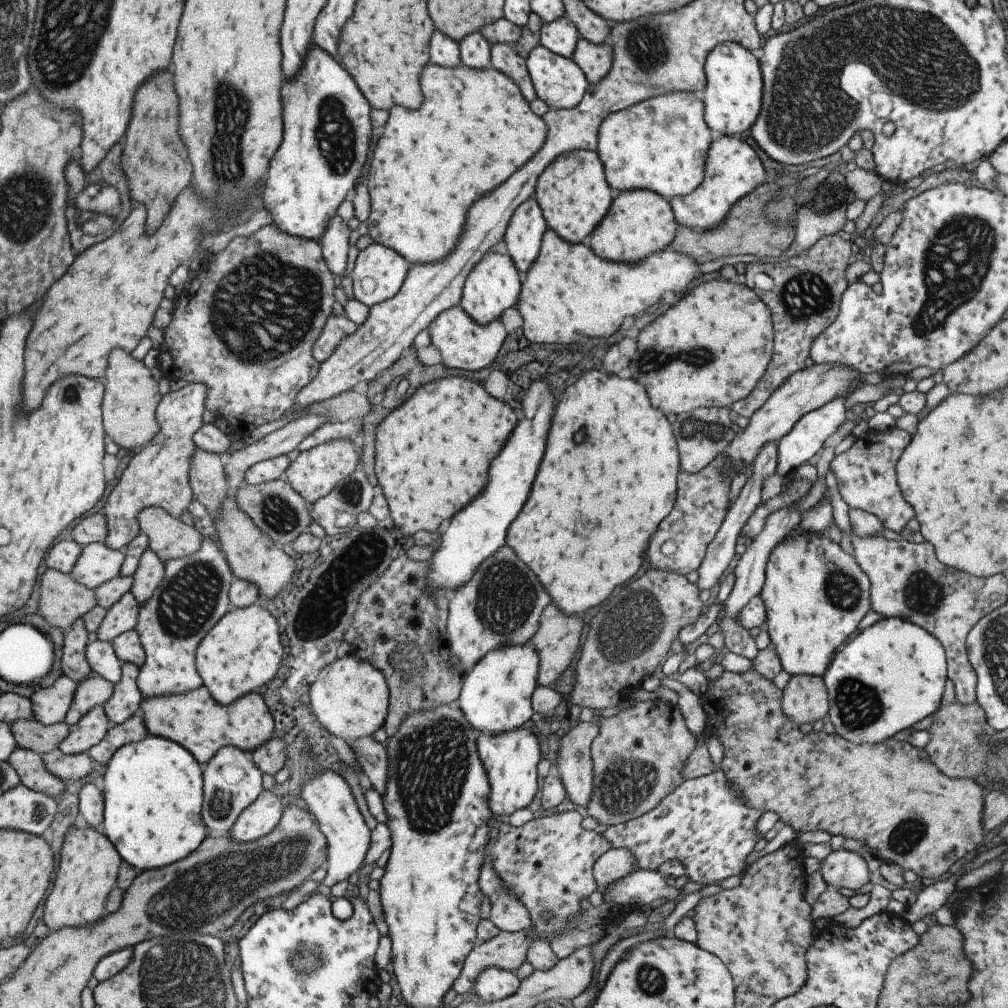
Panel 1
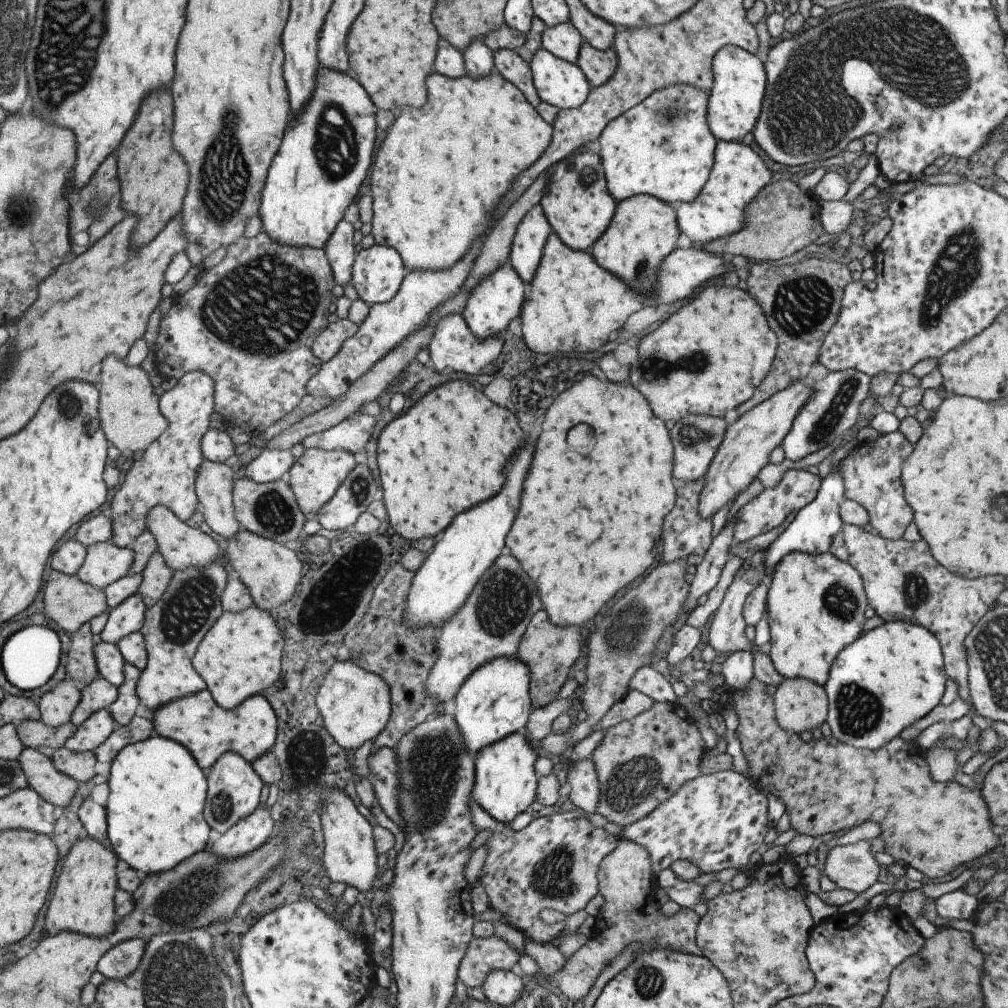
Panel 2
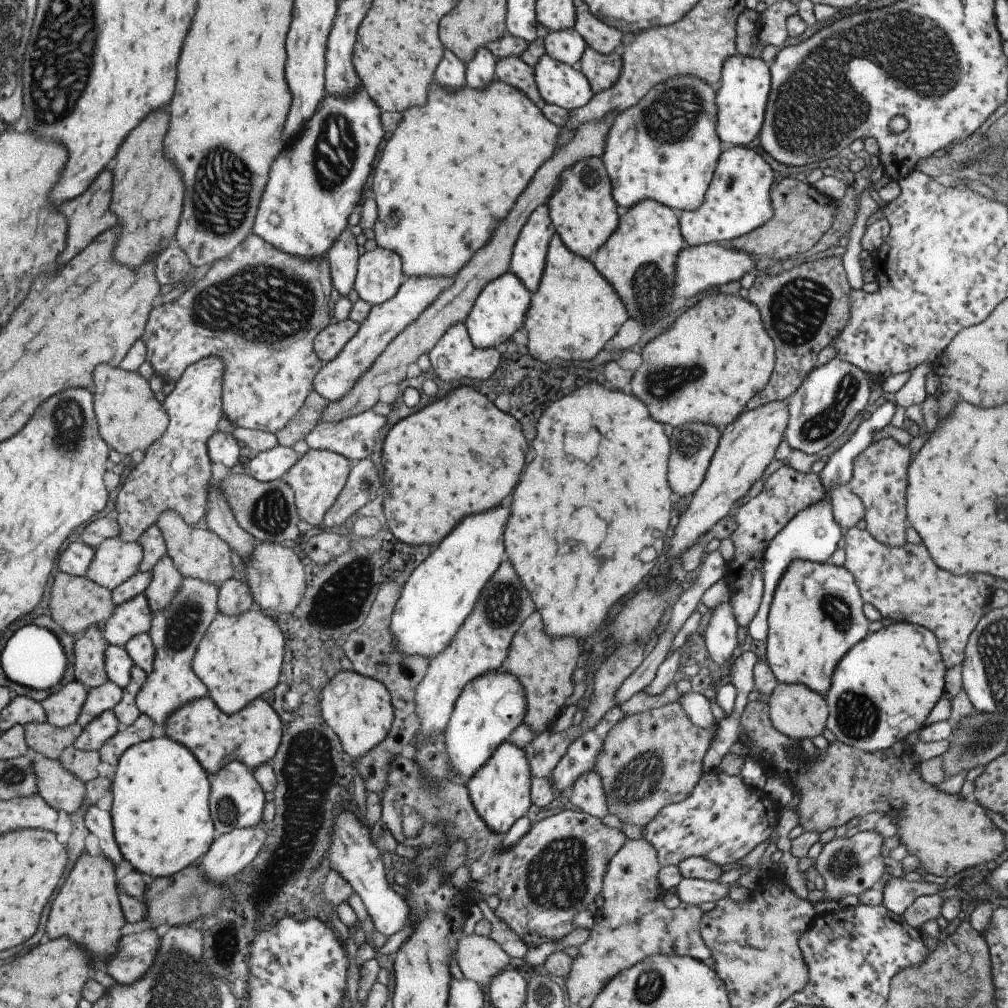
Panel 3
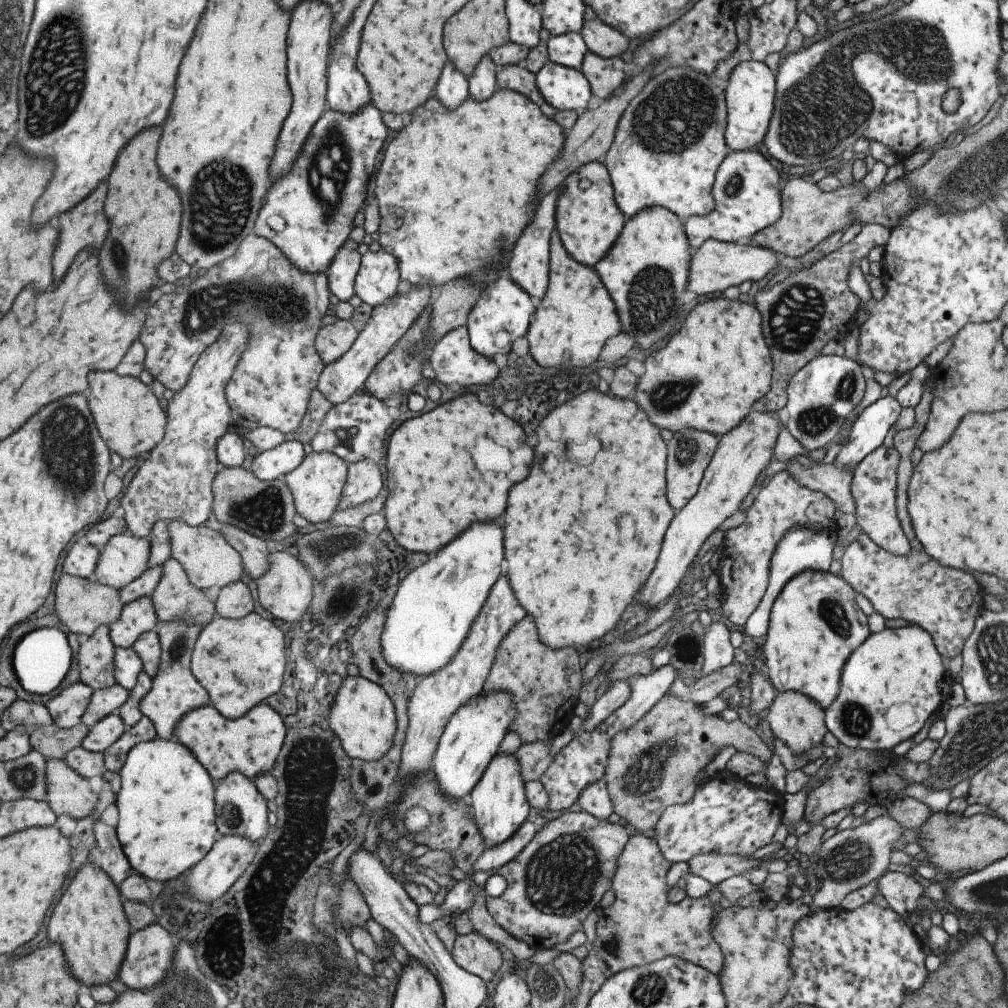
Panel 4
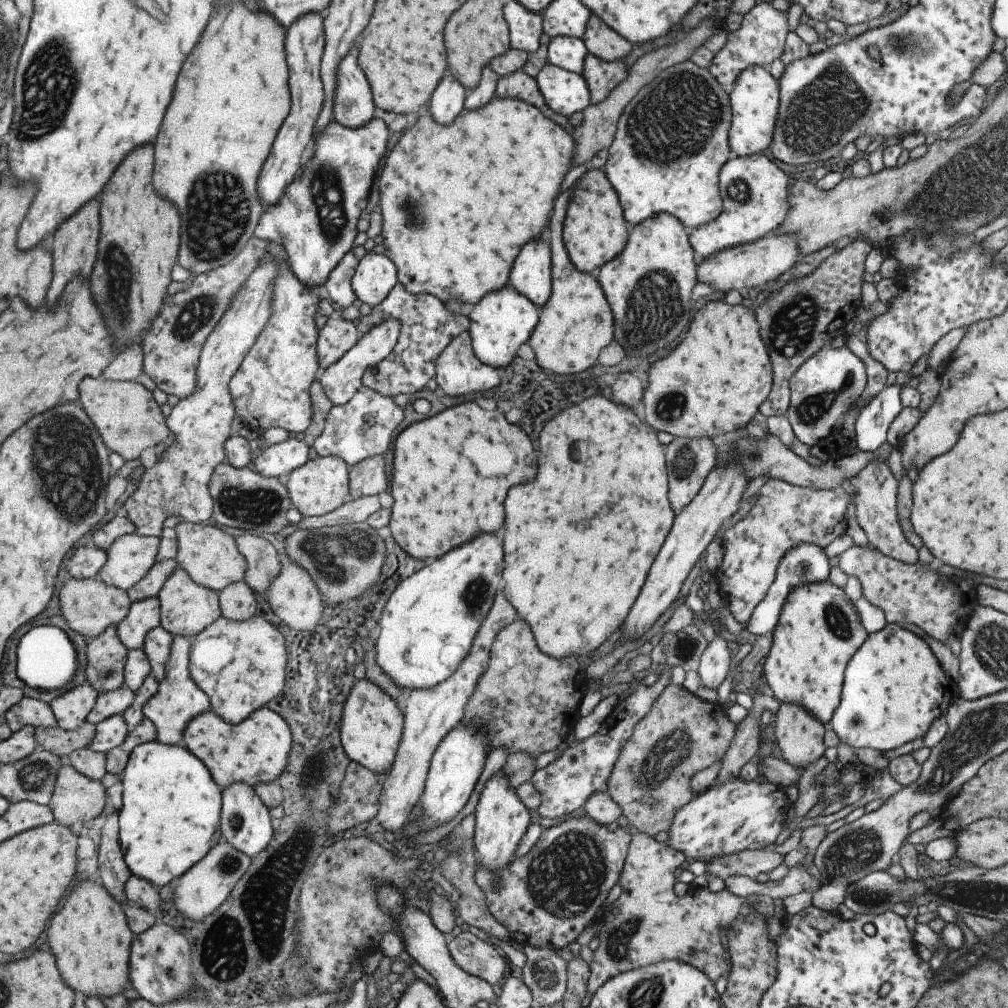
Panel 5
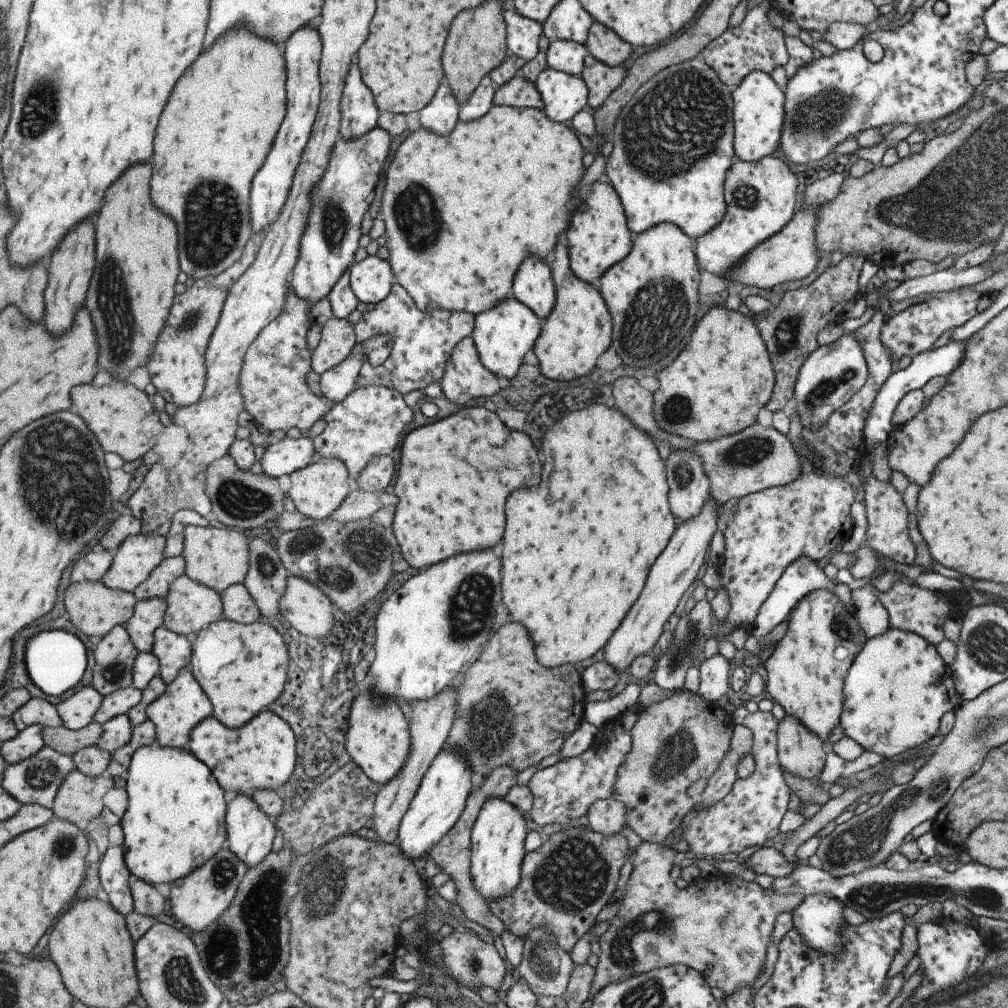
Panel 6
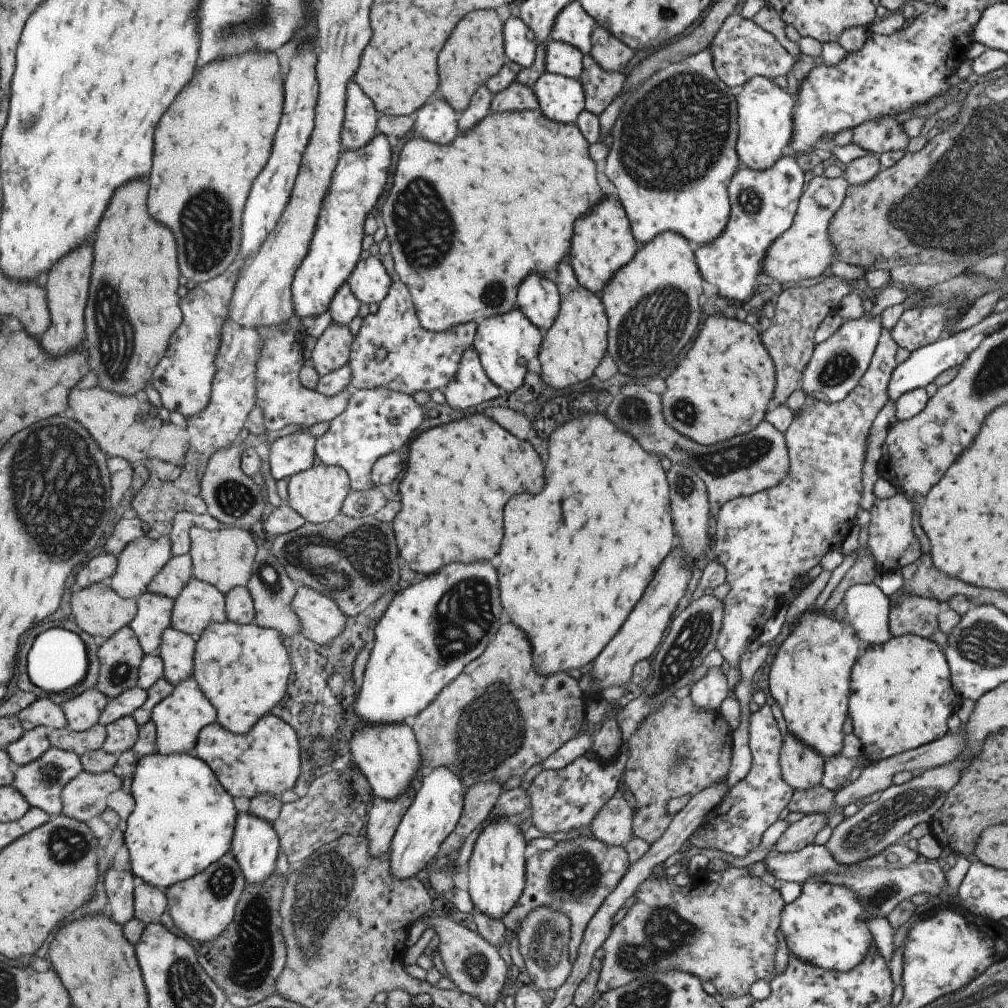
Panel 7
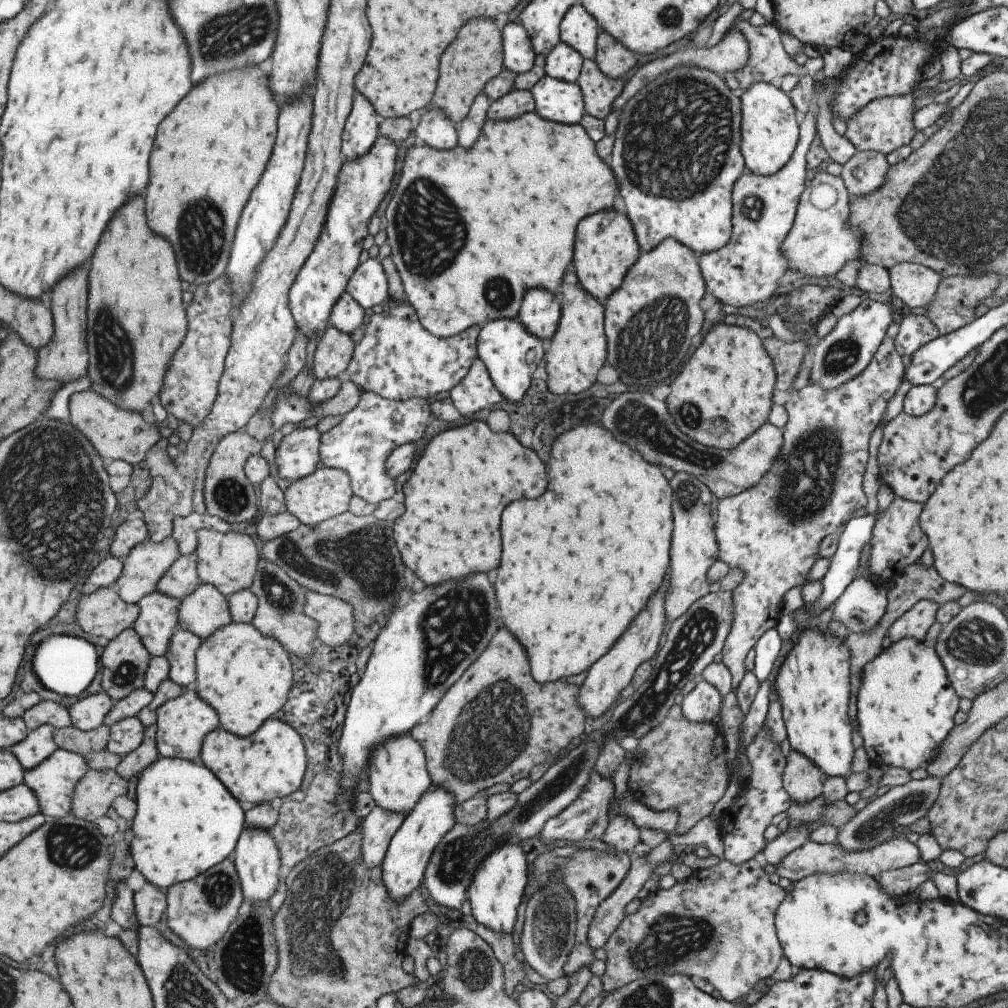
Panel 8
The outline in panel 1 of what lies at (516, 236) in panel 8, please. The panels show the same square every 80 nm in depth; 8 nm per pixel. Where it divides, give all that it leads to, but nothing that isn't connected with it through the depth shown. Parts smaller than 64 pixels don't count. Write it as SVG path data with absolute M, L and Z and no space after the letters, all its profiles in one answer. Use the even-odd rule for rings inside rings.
M461 63L451 68L425 64L419 72L419 86L423 102L417 110L399 106L389 110L389 120L383 124L381 136L371 152L365 186L370 196L366 220L369 238L398 252L411 265L435 263L446 257L458 243L463 223L466 224L465 206L505 182L511 172L541 148L546 135L545 123L531 112L517 85L491 66L475 70Z

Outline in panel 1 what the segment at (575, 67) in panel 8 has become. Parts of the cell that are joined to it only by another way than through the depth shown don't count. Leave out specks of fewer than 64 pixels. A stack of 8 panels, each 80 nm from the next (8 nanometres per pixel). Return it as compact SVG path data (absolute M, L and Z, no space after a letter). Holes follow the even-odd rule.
M566 16L540 24L538 44L563 58L571 58L578 38L577 29Z

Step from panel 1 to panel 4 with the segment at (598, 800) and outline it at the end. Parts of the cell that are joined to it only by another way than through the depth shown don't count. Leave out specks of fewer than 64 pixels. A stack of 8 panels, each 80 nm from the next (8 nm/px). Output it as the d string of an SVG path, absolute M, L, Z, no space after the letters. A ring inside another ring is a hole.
M665 694L643 716L640 716L639 720L611 737L608 760L602 779L608 792L612 812L620 816L622 823L628 828L640 831L653 828L659 815L668 806L691 800L696 786L695 776L725 746L733 746L737 751L749 753L765 765L771 760L770 748L766 747L763 740L756 735L753 725L745 721L743 717L725 722L718 714L701 714L697 704L691 701L682 701Z

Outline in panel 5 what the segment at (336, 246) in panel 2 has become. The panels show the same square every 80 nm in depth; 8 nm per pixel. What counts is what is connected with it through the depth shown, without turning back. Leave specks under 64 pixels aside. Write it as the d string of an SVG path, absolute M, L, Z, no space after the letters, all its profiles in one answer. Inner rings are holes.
M352 251L345 252L335 268L327 275L326 282L322 284L323 294L332 302L337 312L351 305L356 298L350 280L357 263L358 260Z

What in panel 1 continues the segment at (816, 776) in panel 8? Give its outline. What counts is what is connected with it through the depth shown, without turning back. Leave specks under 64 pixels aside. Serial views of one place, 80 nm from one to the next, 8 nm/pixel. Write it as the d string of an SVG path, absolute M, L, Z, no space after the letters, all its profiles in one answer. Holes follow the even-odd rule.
M791 675L782 690L782 711L797 726L825 718L828 694L821 675Z

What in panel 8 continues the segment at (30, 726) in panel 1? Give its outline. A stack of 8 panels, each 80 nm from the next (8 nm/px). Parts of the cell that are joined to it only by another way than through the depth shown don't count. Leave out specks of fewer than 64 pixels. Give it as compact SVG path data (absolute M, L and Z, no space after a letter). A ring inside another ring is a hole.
M101 723L90 731L80 731L73 726L54 729L52 737L57 749L63 749L81 756L105 749L109 726Z

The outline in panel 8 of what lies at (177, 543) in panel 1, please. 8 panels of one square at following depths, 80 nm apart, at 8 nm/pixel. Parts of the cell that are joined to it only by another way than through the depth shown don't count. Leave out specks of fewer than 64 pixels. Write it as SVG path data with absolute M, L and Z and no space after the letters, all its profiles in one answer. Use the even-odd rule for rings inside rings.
M201 529L196 532L196 571L201 583L212 584L224 597L238 590L249 589L256 573L259 552L255 542L243 532L217 532Z

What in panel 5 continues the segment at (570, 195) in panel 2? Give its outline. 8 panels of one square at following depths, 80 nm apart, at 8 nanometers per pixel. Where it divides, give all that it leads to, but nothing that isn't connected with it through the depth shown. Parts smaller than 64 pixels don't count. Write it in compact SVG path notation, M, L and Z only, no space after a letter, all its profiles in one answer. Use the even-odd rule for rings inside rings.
M589 166L587 170L574 181L572 188L573 190L570 192L571 196L565 207L564 219L562 220L561 239L571 264L579 272L595 274L602 264L614 259L619 252L622 252L623 245L626 242L629 224L627 224L623 218L617 195L611 183L607 180L602 168L594 169Z

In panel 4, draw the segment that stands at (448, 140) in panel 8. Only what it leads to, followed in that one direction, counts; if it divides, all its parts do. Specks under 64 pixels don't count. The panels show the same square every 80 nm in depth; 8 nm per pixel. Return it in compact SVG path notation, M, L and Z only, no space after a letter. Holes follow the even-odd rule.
M445 62L441 68L435 96L445 108L453 108L457 102L468 98L468 83L462 73L459 73L451 62Z

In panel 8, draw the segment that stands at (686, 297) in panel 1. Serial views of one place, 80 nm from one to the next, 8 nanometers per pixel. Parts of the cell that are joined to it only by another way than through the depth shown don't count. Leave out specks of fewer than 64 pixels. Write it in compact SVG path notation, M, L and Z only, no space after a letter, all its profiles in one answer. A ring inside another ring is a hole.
M713 324L703 336L701 344L687 358L679 374L671 380L669 396L663 401L675 426L696 443L704 447L728 449L753 434L763 423L768 422L771 394L774 388L774 366L765 347L762 336L753 334L747 328Z

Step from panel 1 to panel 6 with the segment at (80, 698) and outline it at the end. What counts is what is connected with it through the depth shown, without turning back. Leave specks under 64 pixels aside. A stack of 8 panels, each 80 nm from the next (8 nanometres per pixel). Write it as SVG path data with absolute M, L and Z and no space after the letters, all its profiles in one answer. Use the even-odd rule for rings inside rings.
M129 685L101 697L101 702L92 714L92 721L103 724L117 715L125 715L126 712L140 701L140 690Z

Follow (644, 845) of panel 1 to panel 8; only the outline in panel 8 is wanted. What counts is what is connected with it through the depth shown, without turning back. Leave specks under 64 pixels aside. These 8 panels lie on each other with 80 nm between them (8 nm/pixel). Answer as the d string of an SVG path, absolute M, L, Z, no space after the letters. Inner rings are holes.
M765 723L759 727L750 744L746 746L746 756L751 773L746 781L740 782L739 790L732 803L720 812L717 820L723 842L724 859L734 865L757 858L756 854L763 848L763 830L773 820L773 816L783 812L790 802L788 792L782 785L782 770L785 762L783 752L772 739L772 734Z

